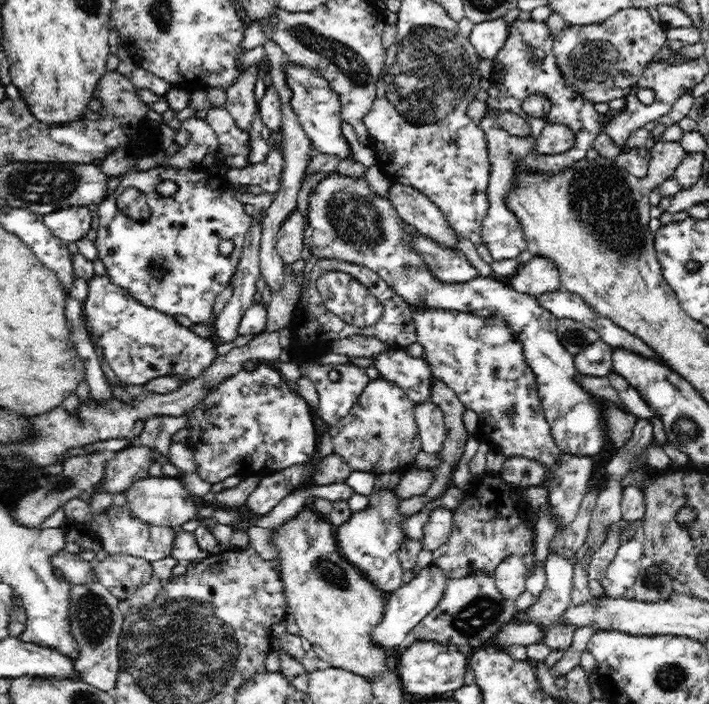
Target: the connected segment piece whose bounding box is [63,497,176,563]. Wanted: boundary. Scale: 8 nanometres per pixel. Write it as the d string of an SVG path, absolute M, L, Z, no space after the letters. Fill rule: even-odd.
M78 497L69 500L63 508L66 520L73 521L78 529L95 534L101 548L109 555L137 556L137 558L144 558L153 563L173 553L176 529L167 526L154 526L134 517L127 504L124 506L112 504L108 510L92 515L91 506Z

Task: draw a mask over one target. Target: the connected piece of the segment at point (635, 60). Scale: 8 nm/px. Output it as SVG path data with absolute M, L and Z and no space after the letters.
M626 7L597 25L570 26L553 40L553 53L566 85L592 103L626 98L640 80L645 66L668 43L666 23L654 22L649 9Z

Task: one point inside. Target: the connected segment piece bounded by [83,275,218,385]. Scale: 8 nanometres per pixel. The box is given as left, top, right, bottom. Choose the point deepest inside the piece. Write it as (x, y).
(134, 338)

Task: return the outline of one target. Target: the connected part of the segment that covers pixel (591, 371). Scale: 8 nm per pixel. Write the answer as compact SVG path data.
M602 339L597 340L574 358L579 374L588 376L607 376L613 372L612 352L614 348Z

